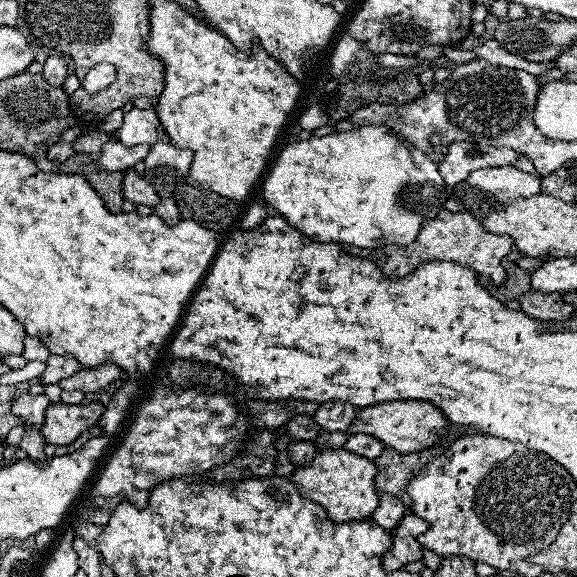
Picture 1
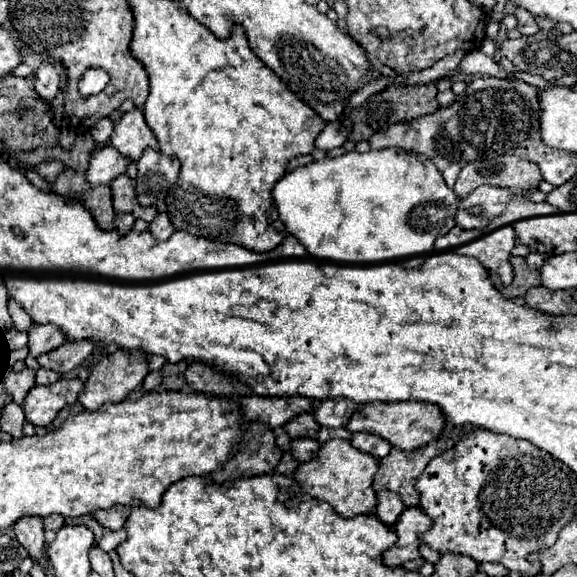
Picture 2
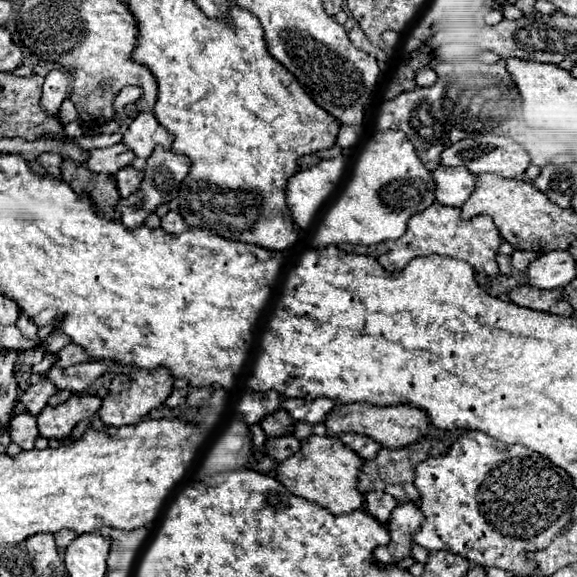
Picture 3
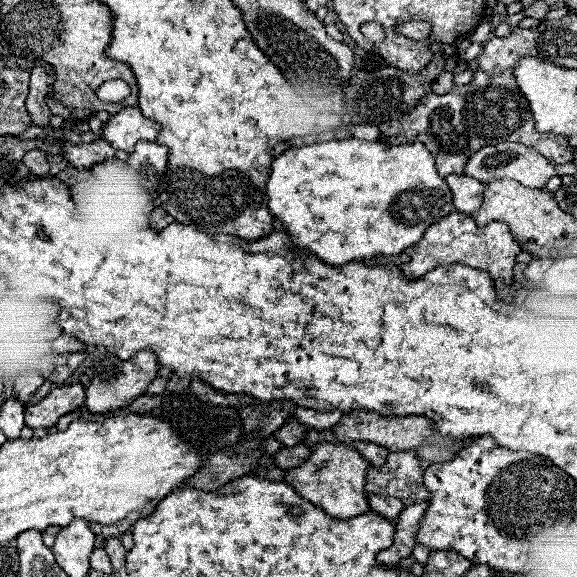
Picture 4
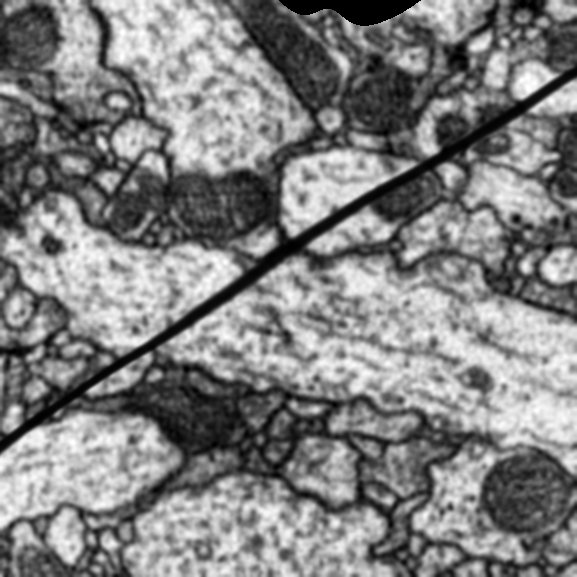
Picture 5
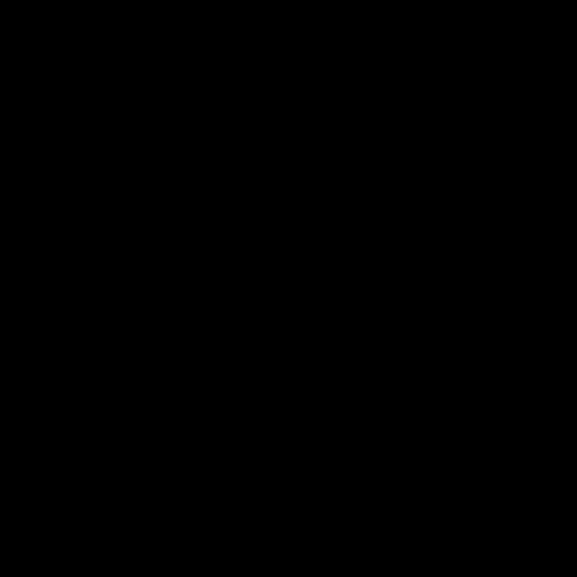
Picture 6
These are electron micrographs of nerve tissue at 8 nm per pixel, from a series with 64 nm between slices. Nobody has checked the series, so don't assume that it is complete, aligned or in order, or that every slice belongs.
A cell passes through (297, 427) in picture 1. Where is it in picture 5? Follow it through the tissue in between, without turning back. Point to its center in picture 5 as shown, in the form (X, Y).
(283, 426)

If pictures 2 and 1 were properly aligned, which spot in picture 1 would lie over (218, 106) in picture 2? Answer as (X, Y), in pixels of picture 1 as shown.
(232, 107)

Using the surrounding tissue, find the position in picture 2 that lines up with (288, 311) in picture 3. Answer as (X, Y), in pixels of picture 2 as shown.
(310, 311)

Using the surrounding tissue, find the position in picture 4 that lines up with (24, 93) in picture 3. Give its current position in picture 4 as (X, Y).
(13, 87)

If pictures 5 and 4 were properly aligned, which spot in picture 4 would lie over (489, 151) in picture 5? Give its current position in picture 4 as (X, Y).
(498, 165)

